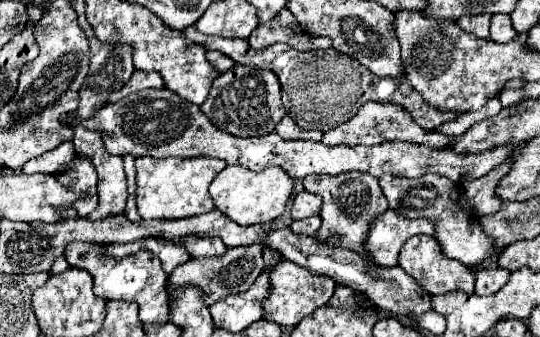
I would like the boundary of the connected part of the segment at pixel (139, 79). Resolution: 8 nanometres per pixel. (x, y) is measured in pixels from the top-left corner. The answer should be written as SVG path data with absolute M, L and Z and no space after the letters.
M134 72L132 78L122 86L122 90L112 92L110 94L110 102L118 102L122 98L126 98L132 92L144 90L144 88L162 88L162 76L158 76L158 72Z

